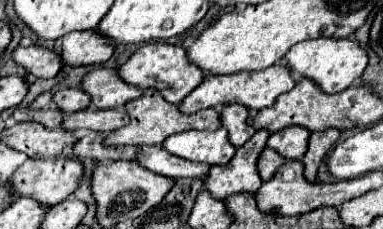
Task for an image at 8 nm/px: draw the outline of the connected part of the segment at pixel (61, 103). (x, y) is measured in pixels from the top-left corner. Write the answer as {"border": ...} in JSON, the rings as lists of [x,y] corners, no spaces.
{"border":[[[66,88],[66,90],[58,90],[54,96],[52,96],[54,104],[58,106],[58,110],[62,112],[78,112],[78,110],[84,110],[86,104],[88,104],[88,96],[80,90],[80,88]]]}

